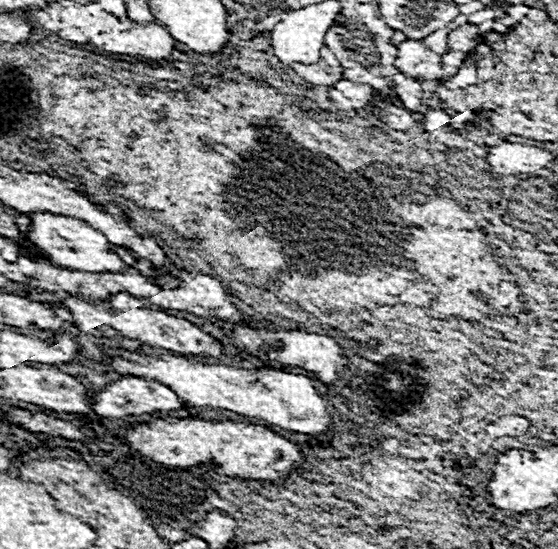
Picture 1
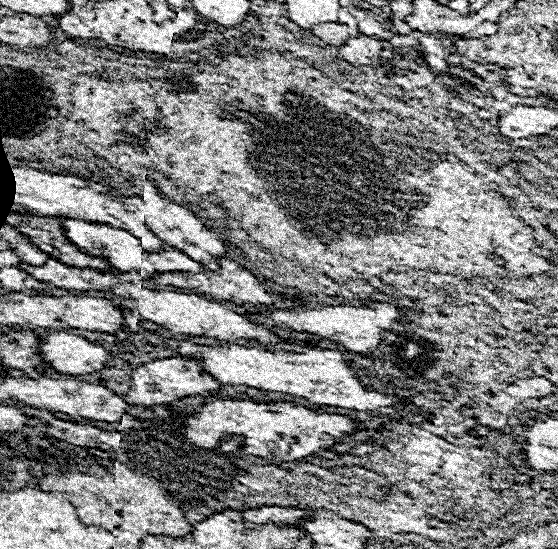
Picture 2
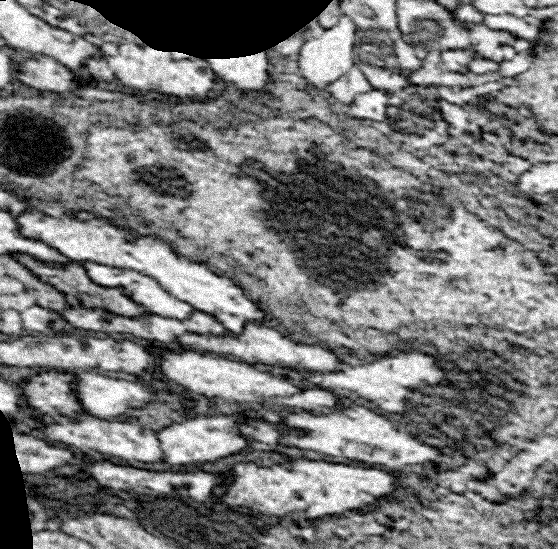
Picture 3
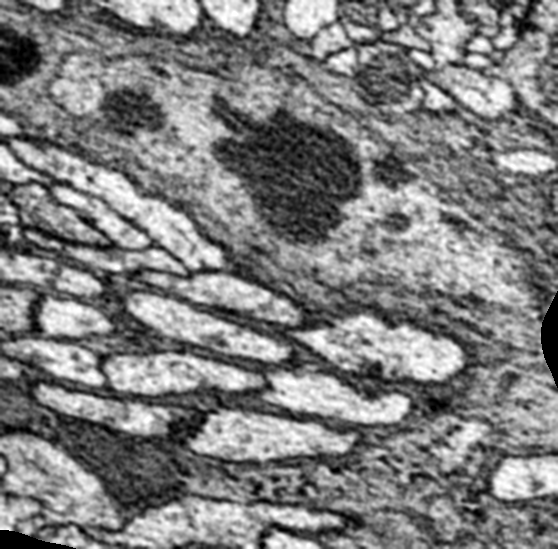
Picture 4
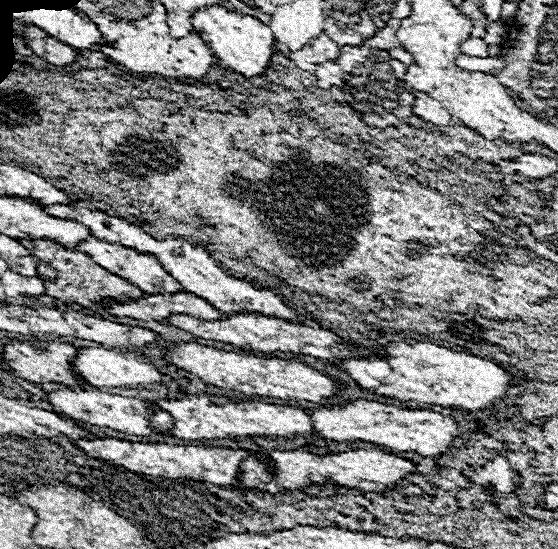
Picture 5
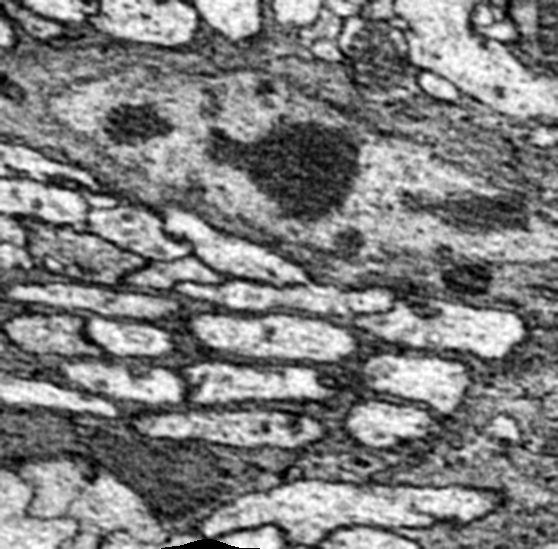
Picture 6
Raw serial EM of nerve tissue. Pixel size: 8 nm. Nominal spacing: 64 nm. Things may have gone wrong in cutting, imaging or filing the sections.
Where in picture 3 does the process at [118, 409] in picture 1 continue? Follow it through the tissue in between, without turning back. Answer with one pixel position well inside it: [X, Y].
[198, 440]

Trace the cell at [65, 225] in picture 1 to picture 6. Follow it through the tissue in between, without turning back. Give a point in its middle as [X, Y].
[138, 230]

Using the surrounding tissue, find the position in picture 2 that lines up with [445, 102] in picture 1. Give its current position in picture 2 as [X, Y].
[465, 56]

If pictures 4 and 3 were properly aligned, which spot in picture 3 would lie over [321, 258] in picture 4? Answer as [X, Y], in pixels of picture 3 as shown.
[370, 302]

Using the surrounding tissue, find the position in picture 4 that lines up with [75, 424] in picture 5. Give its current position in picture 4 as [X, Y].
[46, 376]

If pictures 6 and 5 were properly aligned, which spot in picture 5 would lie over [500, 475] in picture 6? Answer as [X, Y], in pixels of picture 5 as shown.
[496, 526]

